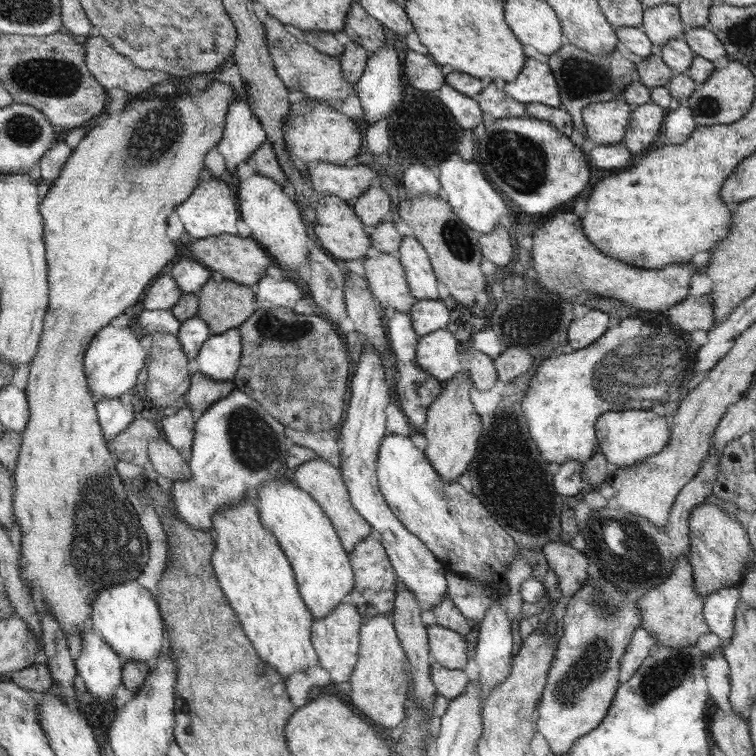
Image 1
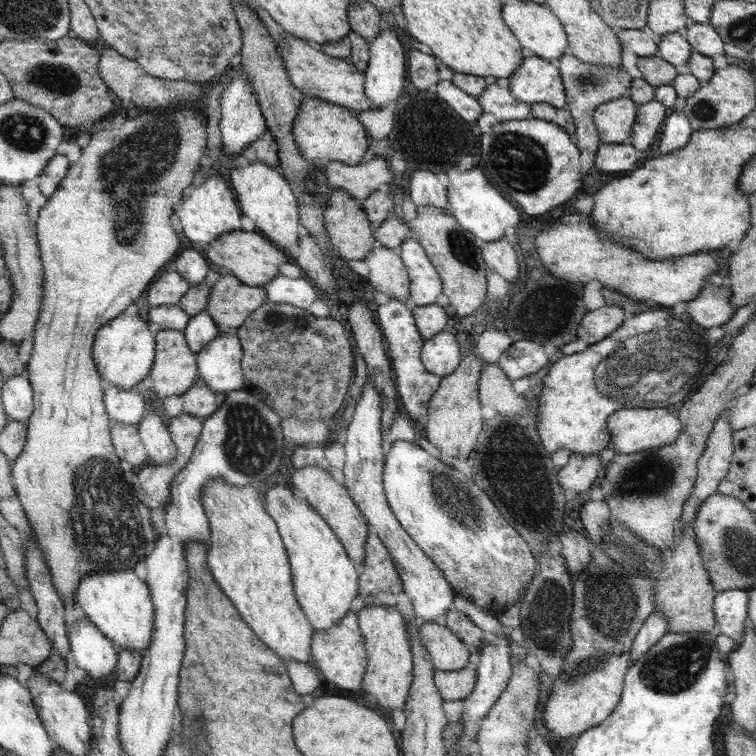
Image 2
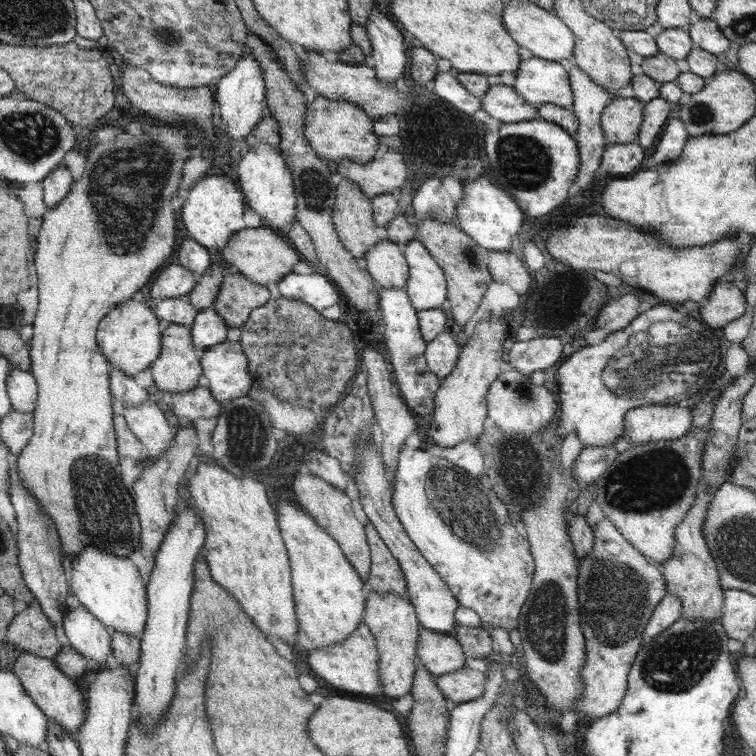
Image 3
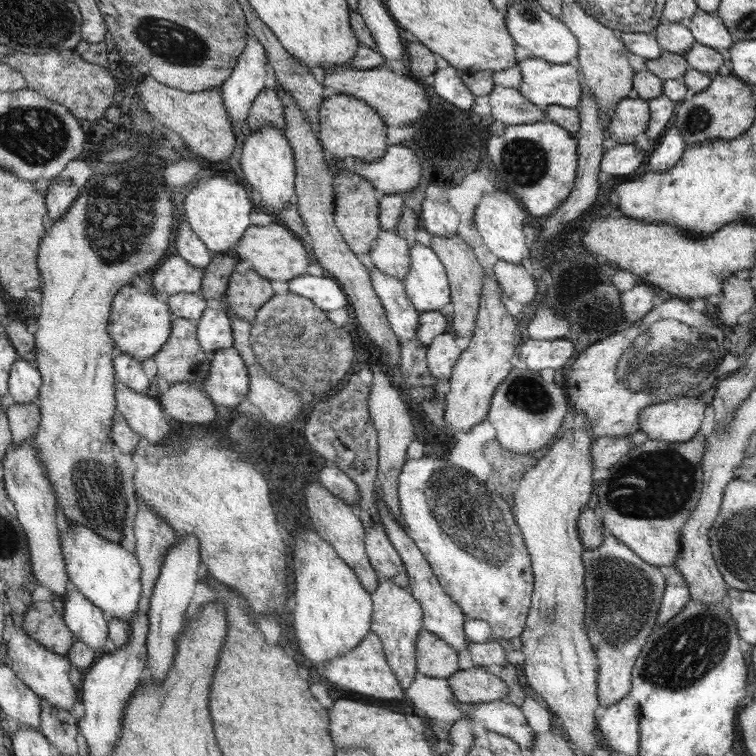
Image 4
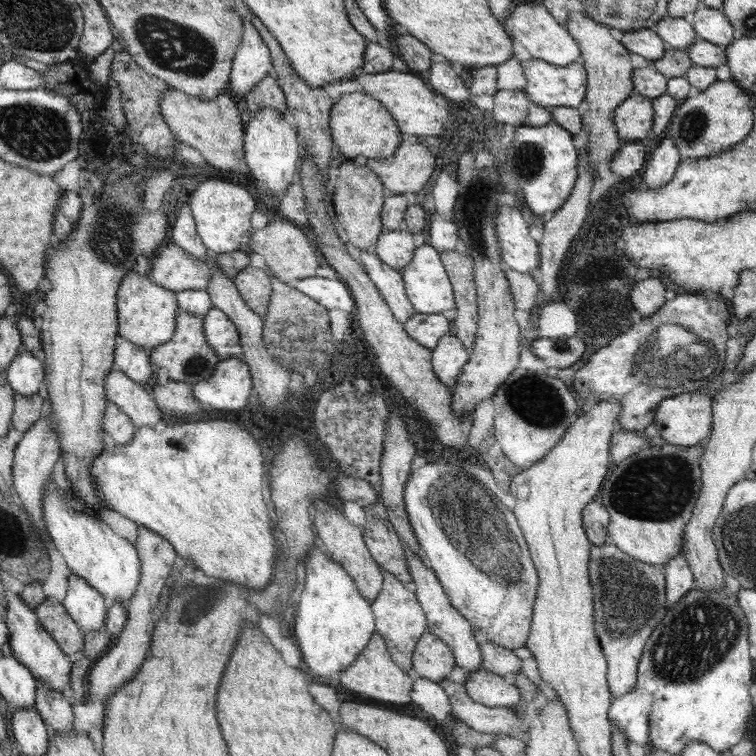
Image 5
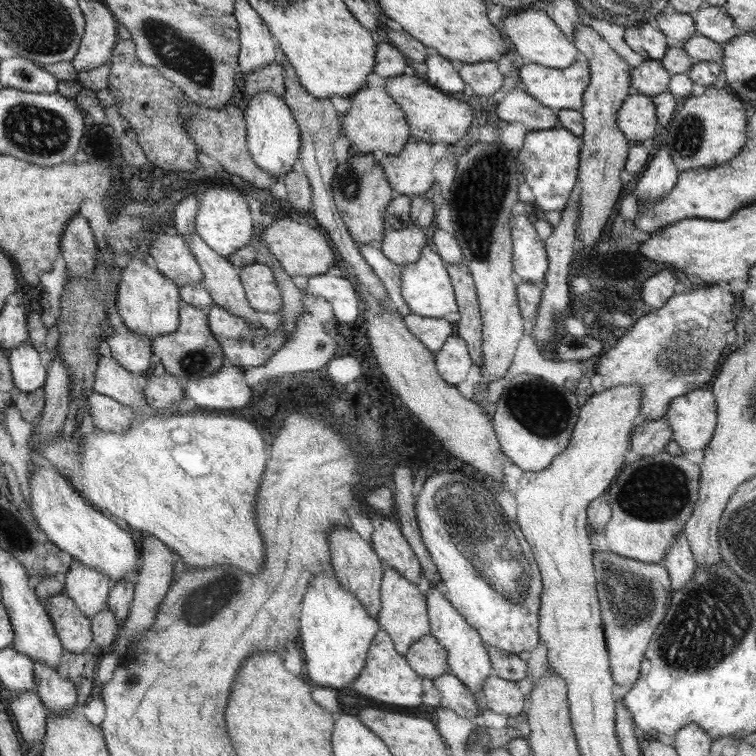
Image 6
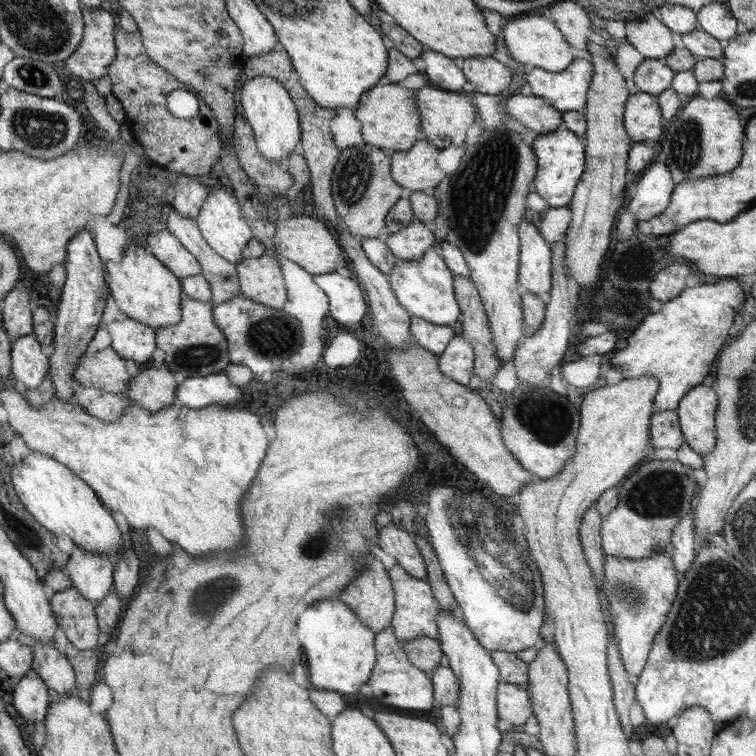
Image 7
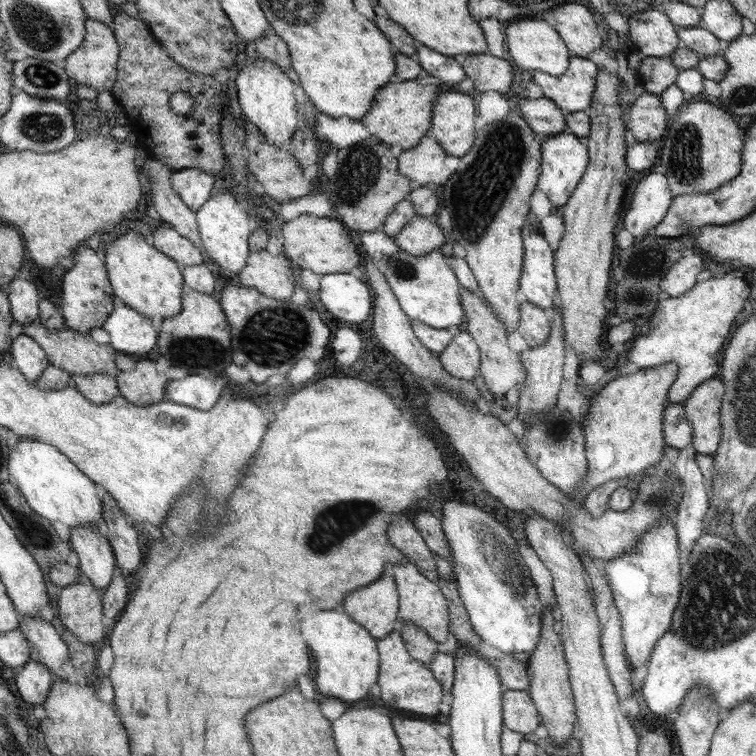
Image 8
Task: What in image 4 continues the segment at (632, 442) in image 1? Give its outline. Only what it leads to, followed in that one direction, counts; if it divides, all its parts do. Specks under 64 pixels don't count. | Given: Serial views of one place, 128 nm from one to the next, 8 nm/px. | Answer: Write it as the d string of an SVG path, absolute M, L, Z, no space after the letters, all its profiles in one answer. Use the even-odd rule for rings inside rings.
M698 397L657 402L642 410L640 430L652 440L686 442L698 434L708 405Z

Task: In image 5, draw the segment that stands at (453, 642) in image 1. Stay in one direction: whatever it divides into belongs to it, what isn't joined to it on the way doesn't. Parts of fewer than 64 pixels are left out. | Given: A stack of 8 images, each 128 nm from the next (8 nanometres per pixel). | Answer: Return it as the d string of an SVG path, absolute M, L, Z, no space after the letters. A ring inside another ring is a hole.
M427 631L425 635L418 640L416 651L413 653L412 669L414 669L421 678L428 678L428 680L438 682L444 686L444 690L451 702L451 714L453 717L462 720L462 722L466 722L470 728L478 732L485 732L486 734L502 733L511 736L513 730L522 724L520 721L521 716L516 715L517 711L515 709L508 707L489 707L474 702L470 696L468 696L468 693L466 693L466 686L444 680L444 678L452 672L452 668L454 668L457 663L454 662L455 657L452 656L452 652L453 650L450 650L444 641Z

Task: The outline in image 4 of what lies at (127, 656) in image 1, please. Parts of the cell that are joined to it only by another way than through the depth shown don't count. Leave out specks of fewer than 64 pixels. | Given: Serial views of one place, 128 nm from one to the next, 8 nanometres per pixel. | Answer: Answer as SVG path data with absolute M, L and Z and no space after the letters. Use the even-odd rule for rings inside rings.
M69 520L67 522L66 533L62 531L62 544L65 546L66 568L69 571L71 584L92 604L96 604L98 608L102 609L107 620L120 618L122 621L130 622L137 615L140 606L140 590L143 590L140 588L141 564L138 564L139 560L136 560L135 554L130 554L120 543L106 540L104 536L100 536L96 529L84 524L72 524Z

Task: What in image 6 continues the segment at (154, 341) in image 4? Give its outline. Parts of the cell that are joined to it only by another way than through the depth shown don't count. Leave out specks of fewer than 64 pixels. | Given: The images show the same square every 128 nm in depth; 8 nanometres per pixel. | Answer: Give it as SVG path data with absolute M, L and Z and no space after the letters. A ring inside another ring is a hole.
M132 257L127 266L118 272L117 286L118 312L126 328L140 336L169 335L180 326L180 308L182 305L180 288L161 270L148 265L142 259Z

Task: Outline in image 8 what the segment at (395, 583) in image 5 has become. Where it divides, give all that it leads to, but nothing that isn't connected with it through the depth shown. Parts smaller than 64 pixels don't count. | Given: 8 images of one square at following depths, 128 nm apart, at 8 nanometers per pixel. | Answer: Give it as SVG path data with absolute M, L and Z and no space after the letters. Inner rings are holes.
M408 560L394 563L392 570L394 570L393 579L397 581L397 591L400 593L398 624L412 623L418 625L418 628L424 629L434 641L445 643L448 634L452 633L452 625L448 599L440 585L426 577L416 564Z

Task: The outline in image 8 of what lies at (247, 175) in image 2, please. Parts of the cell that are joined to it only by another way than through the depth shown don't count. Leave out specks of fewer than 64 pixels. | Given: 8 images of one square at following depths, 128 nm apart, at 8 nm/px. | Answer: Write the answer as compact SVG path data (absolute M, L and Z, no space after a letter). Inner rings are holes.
M247 59L247 63L238 70L235 87L242 112L248 116L250 122L254 122L262 130L262 135L266 141L272 145L281 147L294 133L300 128L298 120L298 110L296 110L296 96L294 95L294 86L290 78L282 72L277 64L270 60Z

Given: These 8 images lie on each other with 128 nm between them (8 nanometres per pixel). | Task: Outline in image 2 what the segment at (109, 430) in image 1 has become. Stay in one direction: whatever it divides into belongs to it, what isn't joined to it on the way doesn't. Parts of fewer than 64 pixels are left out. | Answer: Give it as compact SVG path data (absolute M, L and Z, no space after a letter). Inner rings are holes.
M105 385L105 404L109 416L114 418L114 423L124 425L138 425L142 414L146 410L144 398L136 394L136 389L126 390L117 385Z

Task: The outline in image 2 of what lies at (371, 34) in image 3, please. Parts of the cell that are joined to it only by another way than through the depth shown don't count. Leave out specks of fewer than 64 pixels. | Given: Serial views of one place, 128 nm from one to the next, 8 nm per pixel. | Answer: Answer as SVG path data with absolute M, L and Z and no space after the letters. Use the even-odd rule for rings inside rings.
M384 26L381 33L369 41L369 66L365 68L365 92L375 108L384 108L402 94L404 78L402 44L394 31Z

